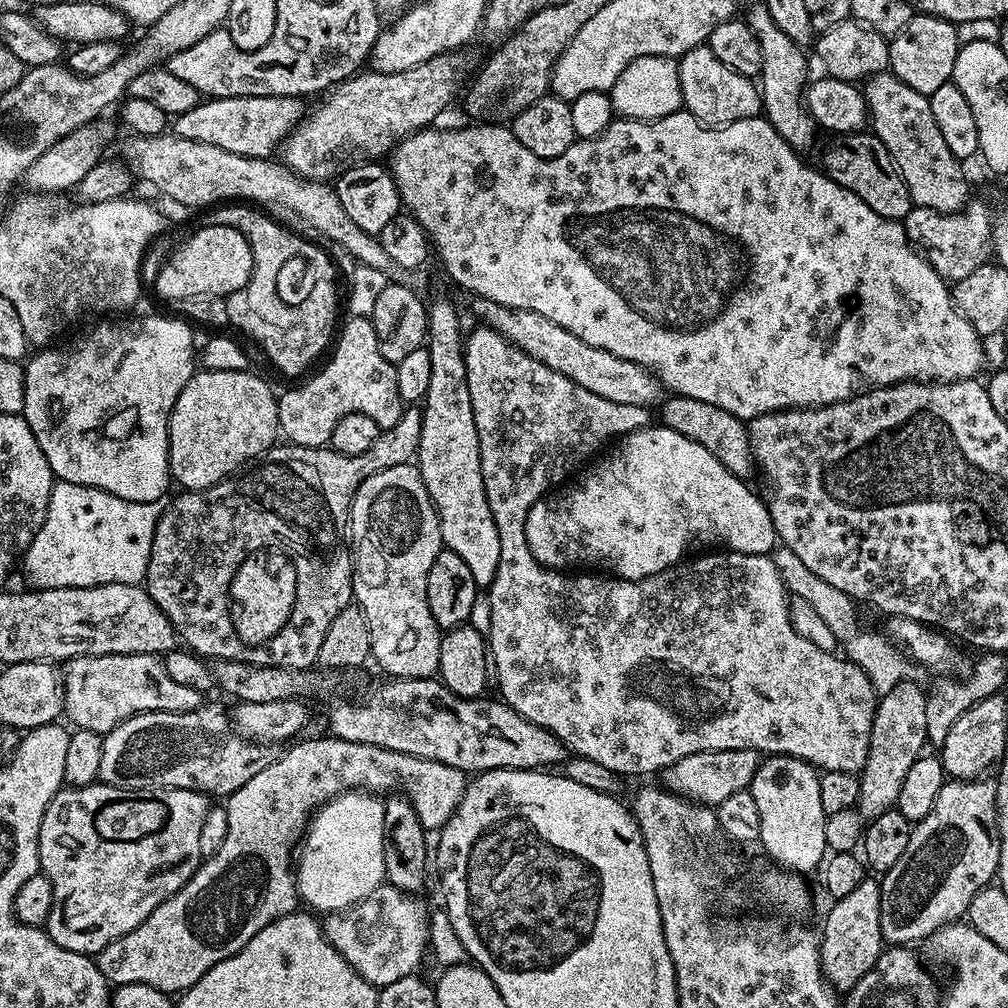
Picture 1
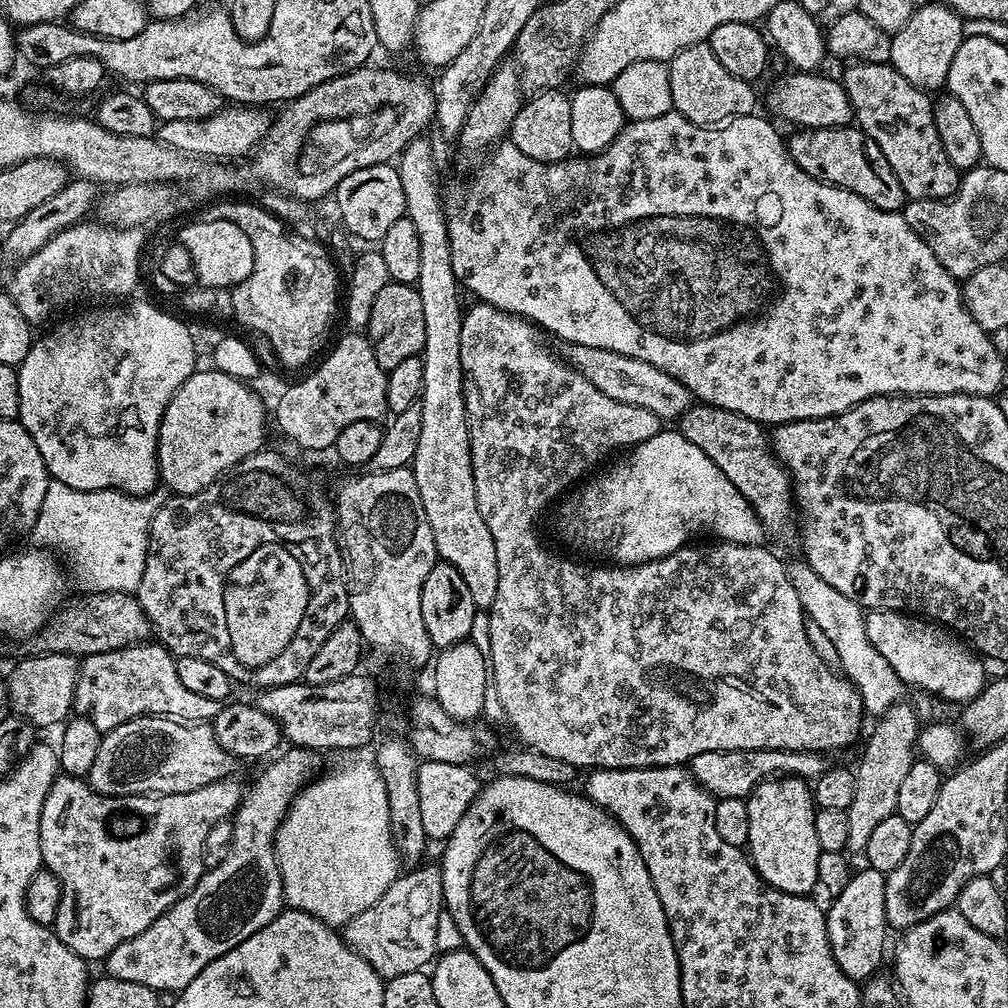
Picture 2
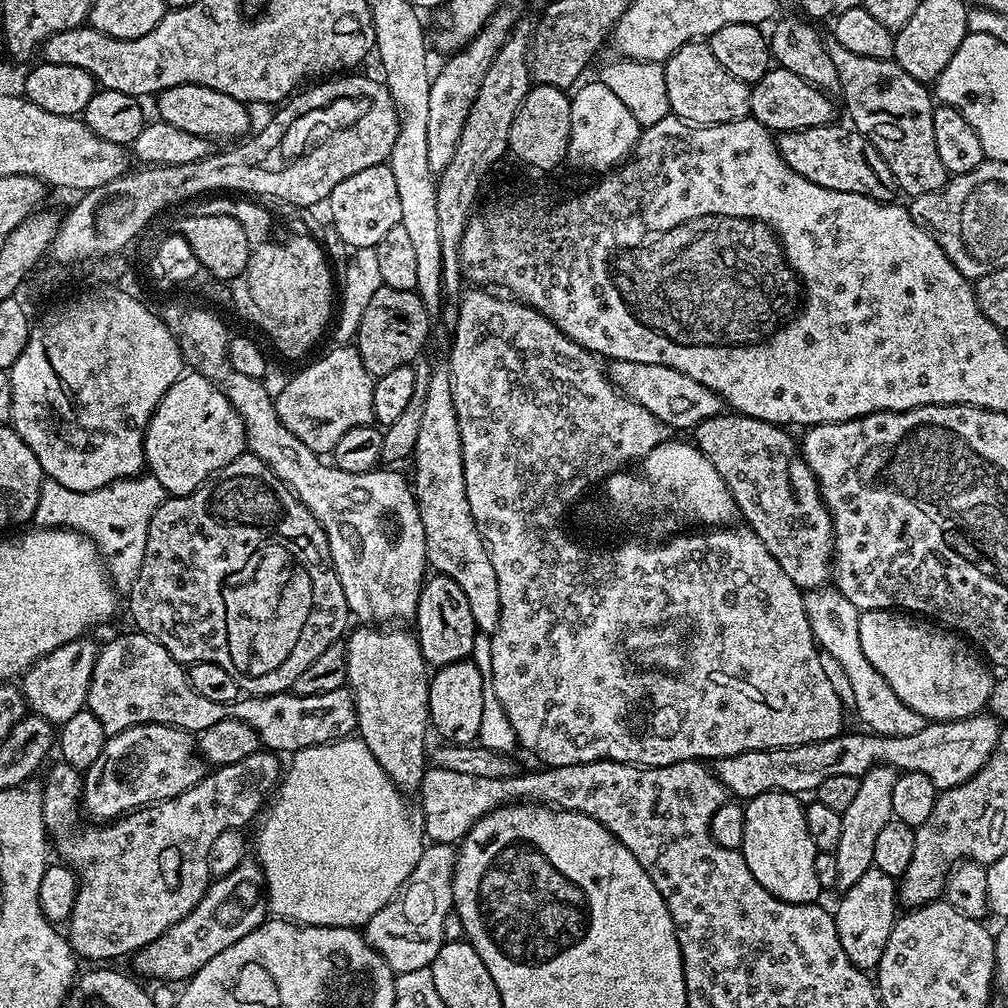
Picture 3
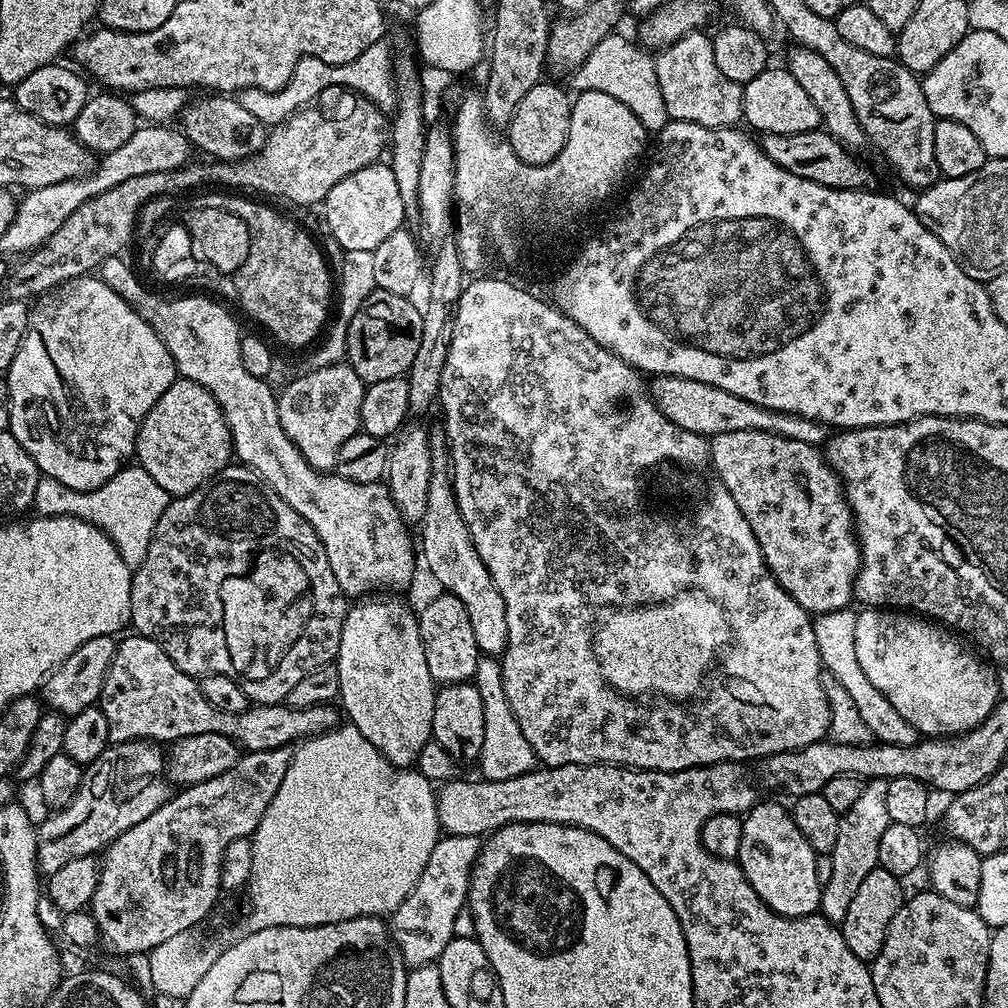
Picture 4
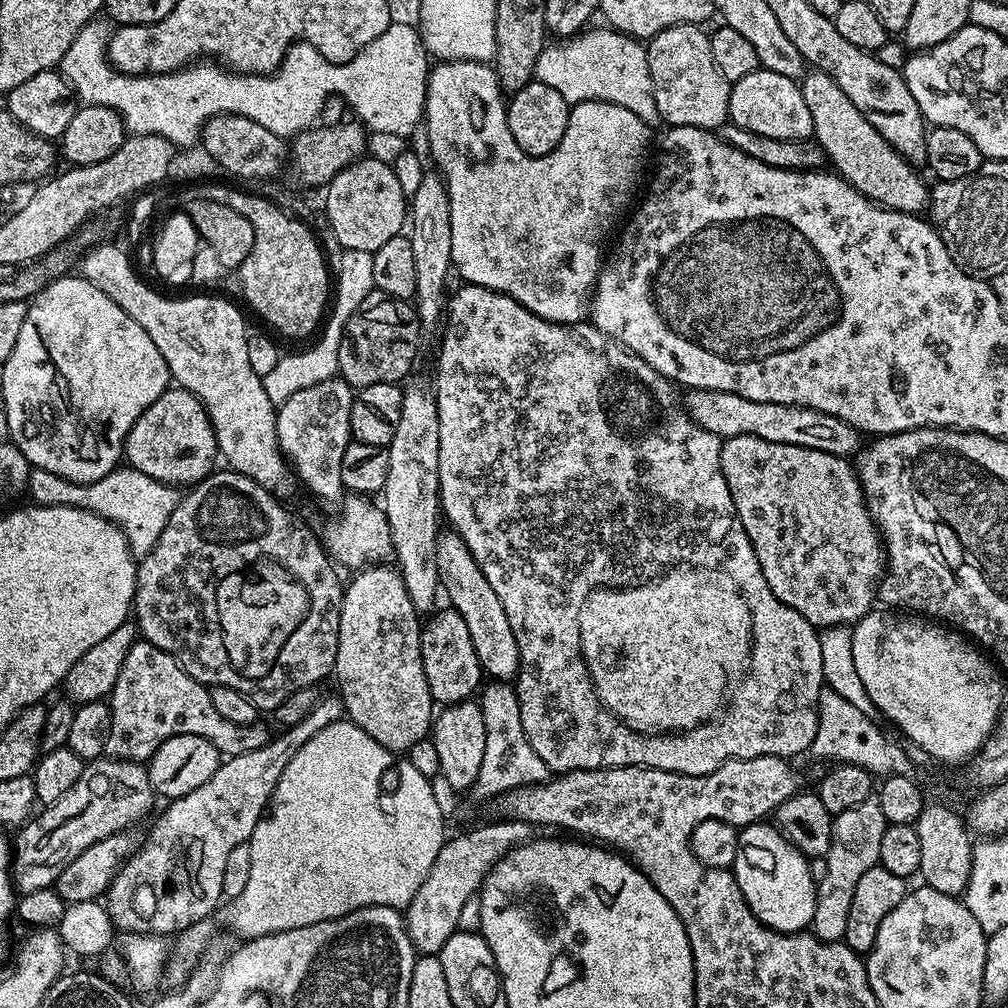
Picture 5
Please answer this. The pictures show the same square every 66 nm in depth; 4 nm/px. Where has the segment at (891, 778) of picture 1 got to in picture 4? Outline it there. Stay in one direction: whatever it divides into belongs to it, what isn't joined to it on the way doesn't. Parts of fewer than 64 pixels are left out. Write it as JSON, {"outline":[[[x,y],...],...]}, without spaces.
{"outline":[[[887,779],[867,781],[858,802],[854,802],[854,806],[850,806],[850,810],[846,810],[840,817],[838,842],[834,842],[834,850],[830,853],[833,860],[831,879],[820,890],[819,915],[826,917],[831,924],[843,924],[846,910],[850,907],[858,886],[862,886],[866,874],[878,866],[878,841],[886,831],[886,826],[892,823],[890,814],[886,814],[887,789]]]}

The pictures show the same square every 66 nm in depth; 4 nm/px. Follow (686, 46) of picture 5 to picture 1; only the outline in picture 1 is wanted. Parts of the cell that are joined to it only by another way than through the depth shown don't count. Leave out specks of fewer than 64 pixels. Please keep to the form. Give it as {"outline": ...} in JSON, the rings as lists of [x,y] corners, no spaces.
{"outline":[[[707,43],[699,44],[694,50],[690,50],[684,56],[679,57],[678,63],[680,66],[678,78],[684,99],[683,107],[690,114],[694,114],[694,118],[698,118],[701,124],[723,126],[761,115],[762,97],[757,81],[751,76],[738,74],[738,70],[730,70],[730,66],[726,66],[726,62],[718,62],[718,58],[714,58],[714,50],[710,50]]]}

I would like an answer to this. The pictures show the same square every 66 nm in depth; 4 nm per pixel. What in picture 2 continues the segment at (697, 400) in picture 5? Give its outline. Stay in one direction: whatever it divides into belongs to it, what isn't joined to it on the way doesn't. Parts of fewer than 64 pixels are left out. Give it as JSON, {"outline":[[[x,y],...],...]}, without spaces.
{"outline":[[[564,344],[563,359],[586,382],[594,382],[606,398],[614,398],[614,402],[626,402],[638,406],[642,410],[650,410],[650,414],[659,416],[661,421],[679,421],[686,414],[686,410],[694,403],[692,391],[678,378],[666,374],[666,370],[658,370],[650,362],[642,362],[642,358],[630,358],[626,354],[618,354],[614,350],[598,350],[598,346],[578,346]]]}

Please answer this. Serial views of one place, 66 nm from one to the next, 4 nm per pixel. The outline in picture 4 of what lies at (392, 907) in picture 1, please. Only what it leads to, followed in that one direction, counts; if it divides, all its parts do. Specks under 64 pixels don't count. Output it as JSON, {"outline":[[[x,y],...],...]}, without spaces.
{"outline":[[[441,835],[439,842],[430,850],[430,862],[422,878],[410,890],[410,894],[390,914],[392,941],[398,946],[405,965],[431,964],[436,962],[454,937],[454,918],[465,911],[468,898],[468,883],[472,867],[482,847],[479,836]]]}

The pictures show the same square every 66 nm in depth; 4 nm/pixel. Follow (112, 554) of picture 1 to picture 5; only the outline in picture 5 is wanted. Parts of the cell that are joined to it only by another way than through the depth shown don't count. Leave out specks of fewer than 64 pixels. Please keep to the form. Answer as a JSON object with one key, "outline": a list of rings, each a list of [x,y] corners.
{"outline":[[[118,466],[110,474],[106,474],[106,478],[98,478],[98,482],[89,484],[70,482],[58,474],[50,474],[50,470],[32,468],[28,473],[27,495],[33,496],[36,504],[74,506],[90,510],[114,522],[124,532],[126,542],[133,556],[137,558],[142,558],[154,550],[158,534],[166,530],[166,522],[170,522],[170,514],[174,514],[181,497],[181,493],[173,485],[158,482],[150,478],[150,474],[142,474],[131,466]]]}

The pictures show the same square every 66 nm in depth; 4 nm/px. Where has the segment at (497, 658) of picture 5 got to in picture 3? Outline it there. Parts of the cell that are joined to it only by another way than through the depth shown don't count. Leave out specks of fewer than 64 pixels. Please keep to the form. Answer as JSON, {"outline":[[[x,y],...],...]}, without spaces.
{"outline":[[[444,366],[437,367],[430,378],[422,427],[418,429],[415,460],[414,491],[422,518],[422,530],[426,530],[428,563],[439,575],[454,578],[454,582],[462,586],[470,601],[470,614],[474,614],[477,629],[481,633],[491,634],[500,621],[498,574],[494,574],[490,554],[470,514],[470,502],[466,498],[466,474],[462,470],[462,438],[452,393],[452,374]]]}

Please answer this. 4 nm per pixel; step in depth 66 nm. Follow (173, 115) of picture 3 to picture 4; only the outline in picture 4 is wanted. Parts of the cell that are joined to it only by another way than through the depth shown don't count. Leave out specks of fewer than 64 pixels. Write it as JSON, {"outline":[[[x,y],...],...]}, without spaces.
{"outline":[[[204,94],[201,100],[187,105],[182,113],[182,131],[193,149],[201,148],[205,157],[213,161],[218,160],[244,160],[253,156],[266,139],[266,125],[242,102],[230,94]]]}

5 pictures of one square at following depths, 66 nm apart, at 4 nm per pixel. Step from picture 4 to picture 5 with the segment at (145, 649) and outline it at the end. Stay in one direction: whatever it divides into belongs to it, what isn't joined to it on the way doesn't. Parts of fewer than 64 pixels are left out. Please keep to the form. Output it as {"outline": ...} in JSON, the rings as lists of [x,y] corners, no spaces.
{"outline":[[[143,638],[137,639],[136,644],[130,646],[130,654],[126,654],[126,662],[122,662],[118,682],[114,682],[114,690],[110,697],[110,707],[112,710],[110,738],[106,738],[104,750],[113,760],[147,762],[162,742],[178,734],[201,735],[202,738],[209,739],[225,757],[258,750],[266,746],[270,739],[270,731],[268,732],[263,722],[246,725],[226,722],[226,718],[222,718],[222,714],[214,710],[214,702],[210,702],[208,688],[199,684],[170,654],[166,654],[161,648]]]}

